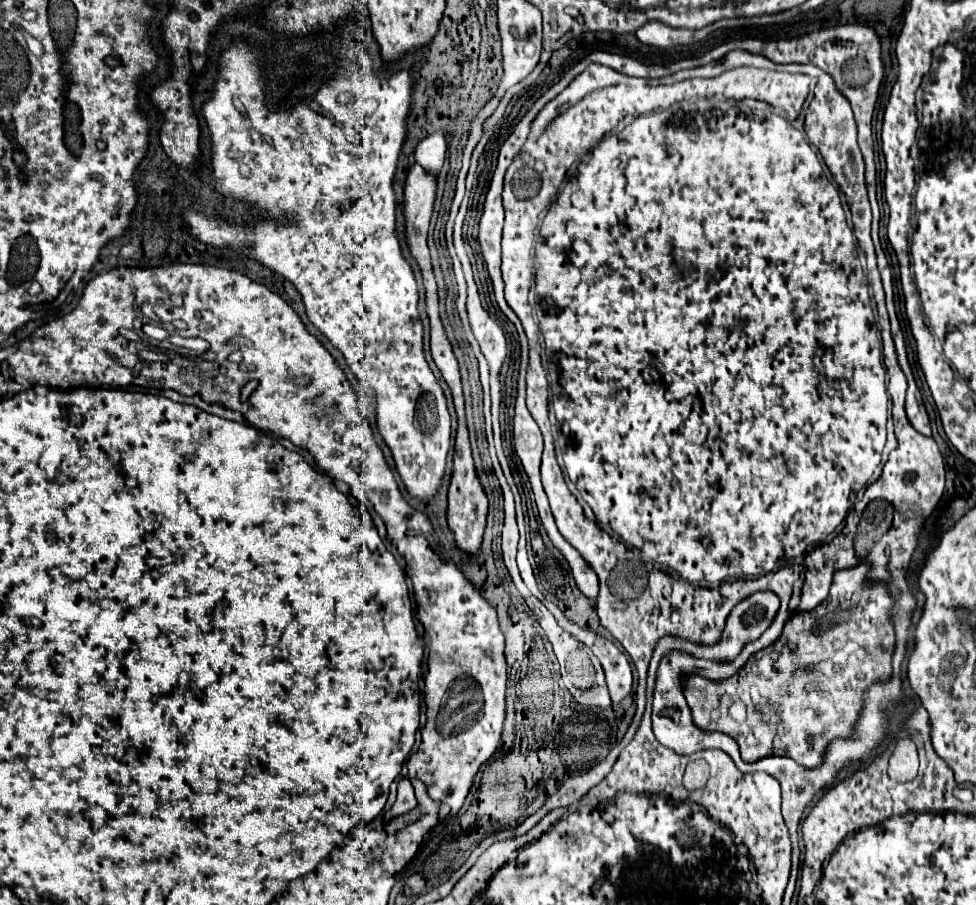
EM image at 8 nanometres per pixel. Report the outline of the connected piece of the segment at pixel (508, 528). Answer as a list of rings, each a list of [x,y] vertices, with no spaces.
[[[509,487],[503,489],[503,497],[505,497],[505,523],[503,523],[503,561],[505,567],[509,569],[509,575],[513,579],[513,583],[517,585],[517,589],[521,591],[521,595],[527,593],[527,587],[519,575],[517,563],[515,563],[515,555],[517,555],[517,543],[519,543],[519,529],[517,529],[517,521],[515,521],[515,503],[513,503],[513,493]]]

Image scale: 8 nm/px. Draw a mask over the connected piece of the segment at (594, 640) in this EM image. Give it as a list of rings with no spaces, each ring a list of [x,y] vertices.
[[[569,623],[567,627],[571,627],[569,633],[573,637],[583,641],[599,657],[605,669],[611,701],[619,703],[621,699],[625,699],[631,693],[633,675],[631,675],[631,665],[623,655],[623,651],[611,639],[601,637],[599,633],[591,633],[591,629],[579,629],[579,625],[569,625]]]

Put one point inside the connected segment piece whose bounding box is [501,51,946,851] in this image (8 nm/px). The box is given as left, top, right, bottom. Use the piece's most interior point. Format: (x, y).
(696, 331)

